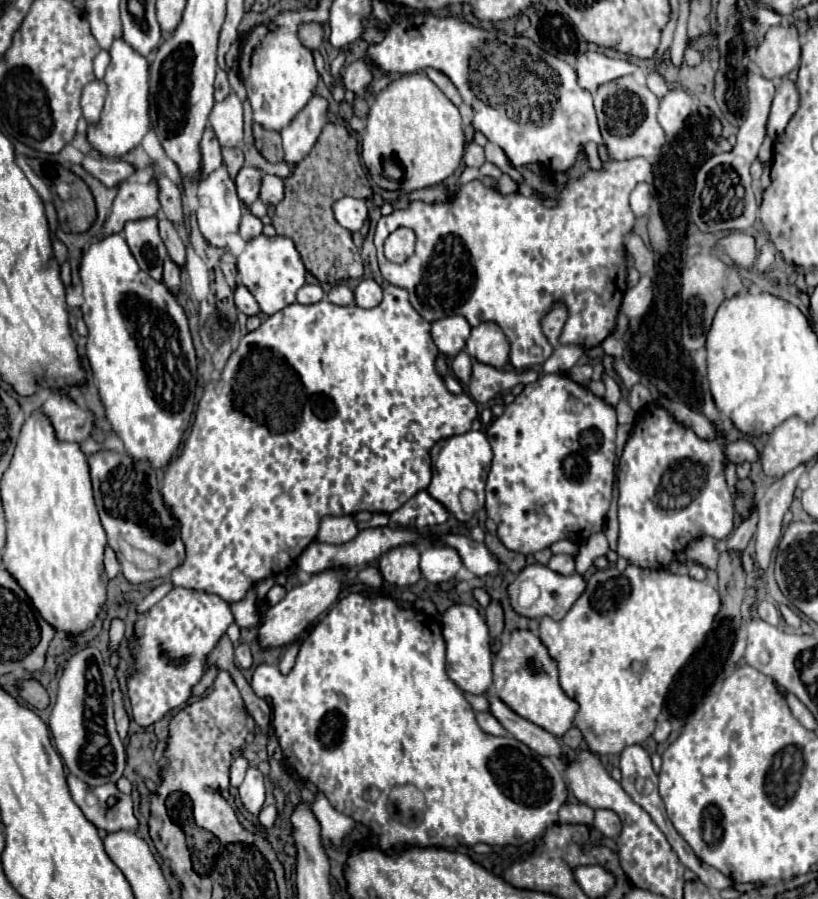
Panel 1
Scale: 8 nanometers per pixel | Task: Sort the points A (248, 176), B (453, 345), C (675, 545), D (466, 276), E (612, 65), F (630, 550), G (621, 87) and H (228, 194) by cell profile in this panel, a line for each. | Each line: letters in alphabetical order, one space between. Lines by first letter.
A
B
C F
D
E
G
H

